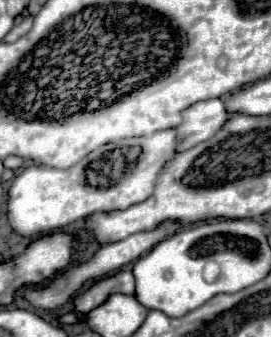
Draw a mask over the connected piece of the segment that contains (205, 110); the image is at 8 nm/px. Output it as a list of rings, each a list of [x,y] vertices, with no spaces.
[[[205,100],[197,102],[185,112],[181,112],[183,122],[175,128],[177,132],[177,152],[189,150],[205,140],[209,140],[229,118],[223,100]]]

